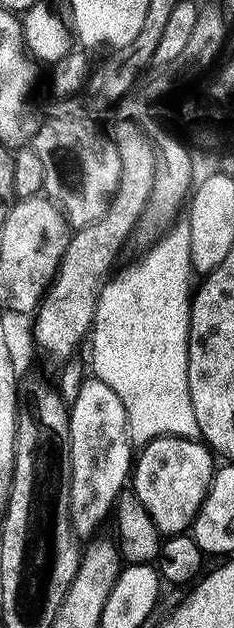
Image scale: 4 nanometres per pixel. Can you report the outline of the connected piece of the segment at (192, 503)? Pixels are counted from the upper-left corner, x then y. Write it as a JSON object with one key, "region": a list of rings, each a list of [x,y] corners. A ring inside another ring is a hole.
{"region":[[[163,435],[139,448],[130,472],[130,487],[161,536],[182,535],[191,528],[212,484],[214,455],[200,439]]]}

